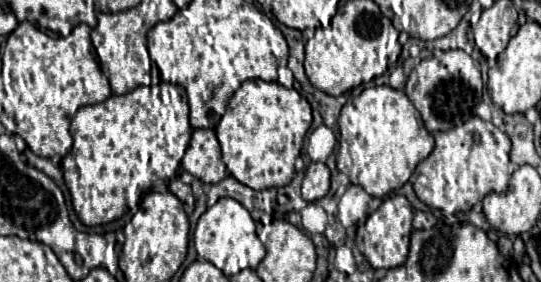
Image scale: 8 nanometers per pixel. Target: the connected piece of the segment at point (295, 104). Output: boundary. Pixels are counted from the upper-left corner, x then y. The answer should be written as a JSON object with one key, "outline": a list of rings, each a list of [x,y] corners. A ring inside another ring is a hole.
{"outline":[[[245,80],[227,104],[227,112],[215,128],[223,162],[233,178],[253,190],[287,186],[295,172],[295,160],[311,126],[311,106],[293,88],[277,82]]]}

